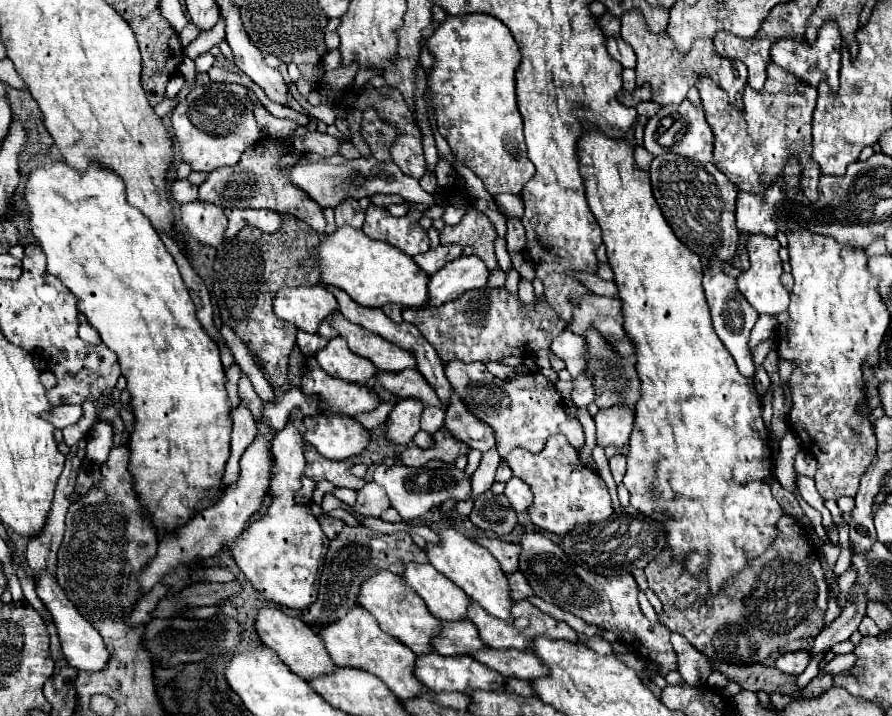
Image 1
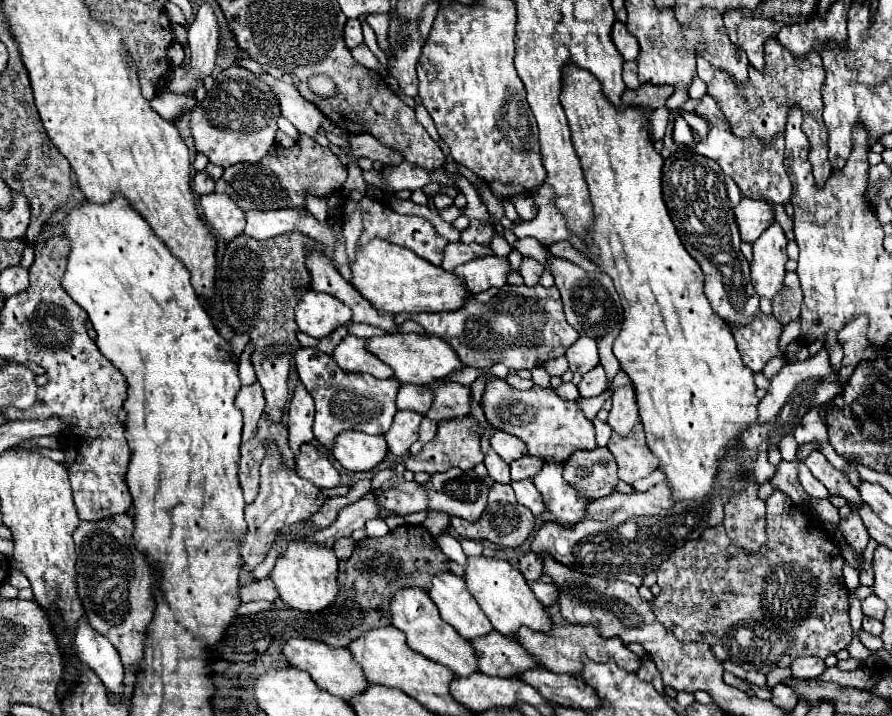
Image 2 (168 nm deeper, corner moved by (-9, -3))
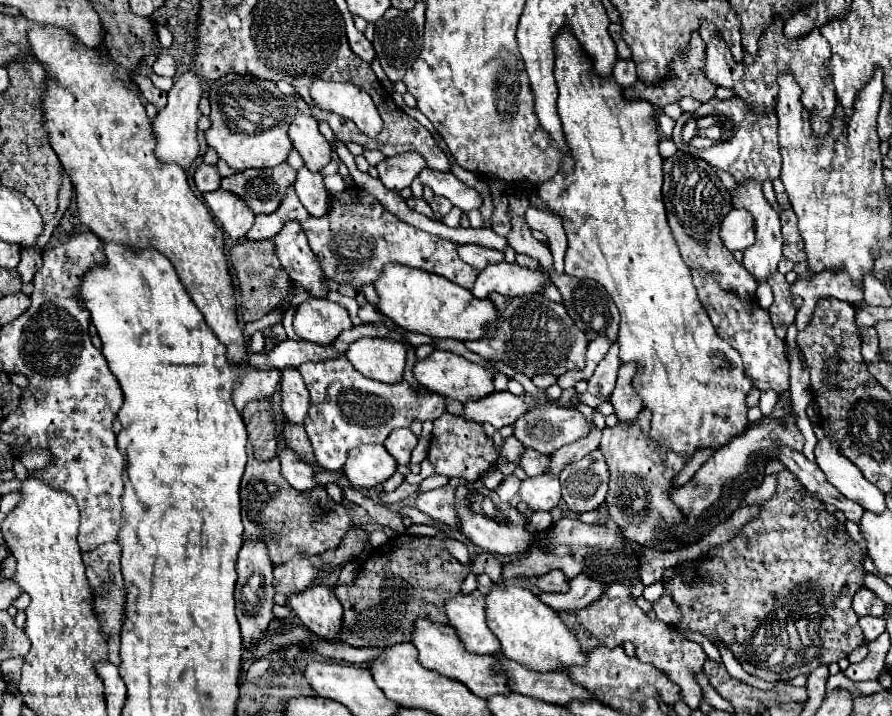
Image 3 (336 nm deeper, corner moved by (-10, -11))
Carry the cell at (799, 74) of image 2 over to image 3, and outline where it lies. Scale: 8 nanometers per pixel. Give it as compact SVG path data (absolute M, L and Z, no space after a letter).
M774 20L760 36L758 40L758 54L750 54L744 52L744 62L736 62L728 44L724 40L720 40L718 36L704 36L706 42L706 66L704 72L708 76L708 80L712 80L718 86L730 86L734 88L736 96L740 96L742 100L754 104L756 112L772 112L774 110L774 102L778 96L778 84L776 84L776 76L790 68L796 82L802 86L802 104L812 110L812 126L814 126L814 134L816 136L826 136L830 130L830 118L834 113L834 106L837 105L836 96L834 96L834 88L830 82L830 76L826 72L826 64L832 56L830 52L830 44L828 40L820 34L820 30L808 32L808 36L804 38L786 38L784 32L784 20Z

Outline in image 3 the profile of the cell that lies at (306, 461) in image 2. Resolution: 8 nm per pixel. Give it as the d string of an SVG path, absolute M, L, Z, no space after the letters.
M288 448L278 450L278 460L280 460L280 466L282 466L280 472L290 482L292 488L296 488L300 492L308 492L316 486L314 468L304 464L292 450L288 450Z

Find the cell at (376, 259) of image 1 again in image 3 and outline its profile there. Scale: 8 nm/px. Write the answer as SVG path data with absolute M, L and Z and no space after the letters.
M388 264L382 270L382 276L374 282L378 292L378 310L392 318L400 328L408 332L428 334L432 338L452 338L460 342L480 340L486 336L486 330L496 324L498 310L490 298L478 300L470 290L450 282L444 276L430 274L424 270L414 270L400 264Z

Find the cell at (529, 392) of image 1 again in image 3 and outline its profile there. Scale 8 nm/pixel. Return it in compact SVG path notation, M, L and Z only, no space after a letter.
M546 406L526 412L514 424L514 436L532 450L552 454L558 448L586 436L590 432L588 420L578 410Z

